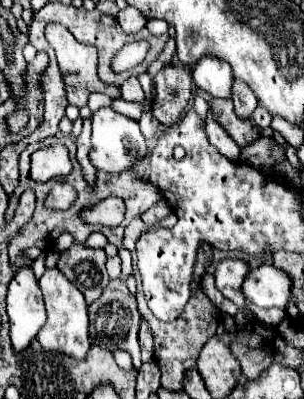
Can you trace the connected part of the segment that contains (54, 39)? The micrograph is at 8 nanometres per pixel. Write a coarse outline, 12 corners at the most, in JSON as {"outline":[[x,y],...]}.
{"outline":[[46,25],[70,105],[98,91],[120,97],[96,75],[98,51],[58,25]]}

